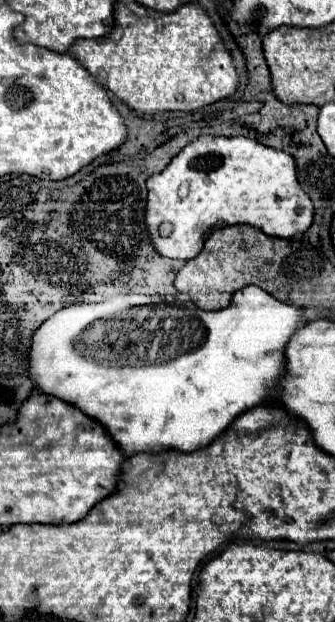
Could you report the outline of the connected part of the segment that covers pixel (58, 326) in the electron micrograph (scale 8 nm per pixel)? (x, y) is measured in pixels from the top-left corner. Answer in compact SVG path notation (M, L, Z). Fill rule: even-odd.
M248 285L236 291L232 303L222 311L202 311L194 303L188 305L188 301L180 305L180 333L176 333L176 341L172 341L172 345L176 345L176 349L188 349L188 353L180 353L180 357L172 357L172 361L164 361L164 365L104 369L104 365L98 365L74 353L72 339L80 337L80 333L88 329L92 321L98 321L100 317L110 317L112 313L118 313L122 309L128 309L128 305L116 305L116 297L112 297L108 301L102 301L100 305L70 305L48 317L32 335L28 373L36 389L68 401L70 405L104 425L116 447L122 449L124 457L136 453L162 453L168 449L192 453L208 445L212 437L218 437L240 413L244 413L244 409L268 403L266 399L274 397L278 377L284 373L284 345L288 343L292 333L302 323L306 323L306 319L300 315L300 307L280 303L260 287Z

